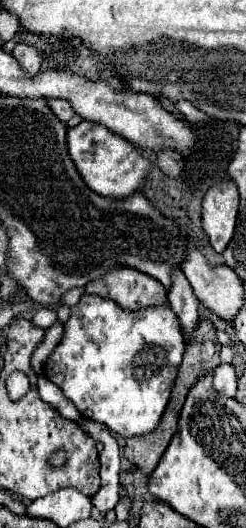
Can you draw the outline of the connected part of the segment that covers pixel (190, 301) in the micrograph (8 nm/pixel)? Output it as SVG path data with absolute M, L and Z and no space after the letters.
M173 269L173 285L167 293L167 299L169 299L169 307L175 311L175 315L181 321L185 337L189 337L199 321L199 301L193 293L193 287L183 277L181 269Z

